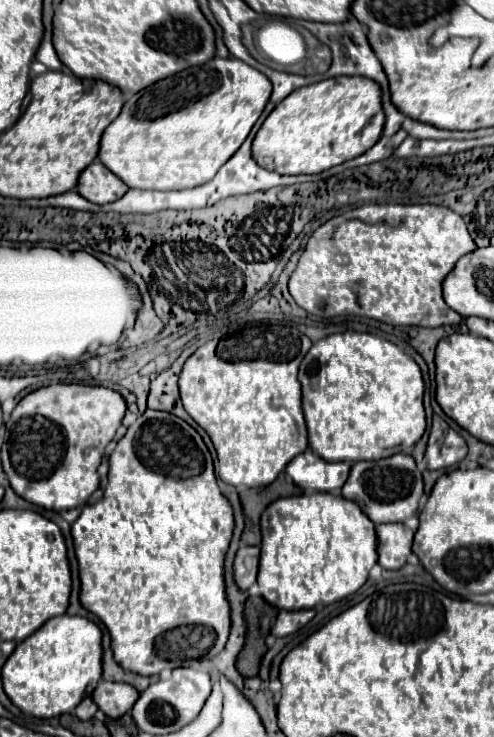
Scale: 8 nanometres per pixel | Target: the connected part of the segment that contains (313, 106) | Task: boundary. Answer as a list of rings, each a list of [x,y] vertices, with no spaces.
[[[364,76],[326,78],[292,92],[282,104],[276,104],[252,140],[252,158],[258,166],[278,174],[318,174],[364,154],[382,136],[382,126],[384,112],[380,104],[380,88],[374,80],[366,80]]]

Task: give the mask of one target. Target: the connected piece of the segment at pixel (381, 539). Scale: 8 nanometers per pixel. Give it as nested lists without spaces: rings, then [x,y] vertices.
[[[378,524],[378,564],[386,570],[400,570],[412,554],[414,532],[404,524]]]

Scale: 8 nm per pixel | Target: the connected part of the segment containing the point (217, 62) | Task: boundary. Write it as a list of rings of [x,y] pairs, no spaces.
[[[212,58],[202,66],[186,68],[126,98],[118,120],[112,120],[102,134],[98,160],[122,182],[126,182],[128,188],[184,190],[206,184],[242,146],[242,140],[262,114],[270,92],[270,80],[238,58]]]

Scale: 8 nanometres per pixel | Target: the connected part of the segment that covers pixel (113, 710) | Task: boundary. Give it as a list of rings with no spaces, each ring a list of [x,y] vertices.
[[[100,680],[96,690],[92,692],[96,706],[110,718],[120,718],[122,714],[126,714],[134,706],[134,700],[138,700],[138,696],[138,690],[130,684],[106,680]]]

